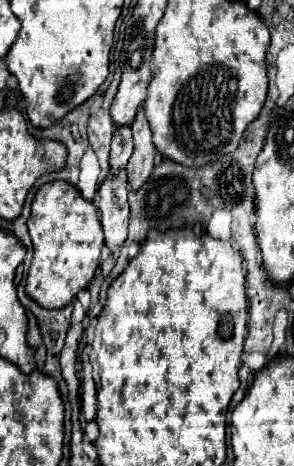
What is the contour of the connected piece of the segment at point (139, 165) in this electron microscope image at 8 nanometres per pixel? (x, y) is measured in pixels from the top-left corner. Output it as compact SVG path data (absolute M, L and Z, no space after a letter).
M140 108L136 112L132 132L134 132L134 154L132 154L126 170L128 170L130 186L140 188L148 180L148 176L154 168L154 160L156 160L156 148L152 144L152 132L150 132L148 120L144 116L144 108Z

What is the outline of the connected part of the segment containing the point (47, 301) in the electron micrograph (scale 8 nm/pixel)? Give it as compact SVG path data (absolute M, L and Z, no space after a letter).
M64 180L48 182L32 200L28 230L34 246L34 258L26 278L26 292L44 308L64 308L74 300L80 288L88 286L98 268L104 244L98 208L92 200L86 200L76 186L66 184Z

